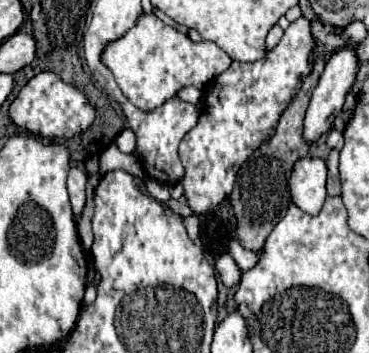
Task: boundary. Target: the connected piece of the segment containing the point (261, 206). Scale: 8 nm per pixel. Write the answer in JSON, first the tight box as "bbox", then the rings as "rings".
{"bbox":[229,20,347,250],"rings":[[[319,20],[311,22],[311,30],[313,30],[313,40],[315,40],[315,48],[311,54],[311,72],[307,76],[307,80],[303,80],[301,90],[297,92],[297,96],[291,100],[291,104],[283,110],[279,124],[275,128],[275,134],[271,136],[271,140],[267,144],[263,144],[261,148],[257,148],[249,160],[243,164],[243,168],[237,174],[237,182],[235,188],[229,196],[235,218],[237,218],[237,238],[241,242],[243,248],[247,250],[261,250],[265,246],[267,236],[271,234],[271,230],[275,228],[277,220],[279,220],[279,210],[287,210],[287,206],[291,204],[291,196],[289,196],[289,188],[287,188],[287,170],[285,168],[293,168],[293,164],[305,156],[309,156],[309,146],[303,140],[303,118],[305,118],[305,110],[307,104],[311,100],[311,92],[319,82],[319,76],[323,74],[323,68],[327,64],[327,60],[339,52],[339,48],[347,48],[347,36],[343,34],[327,34],[323,24]]]}

